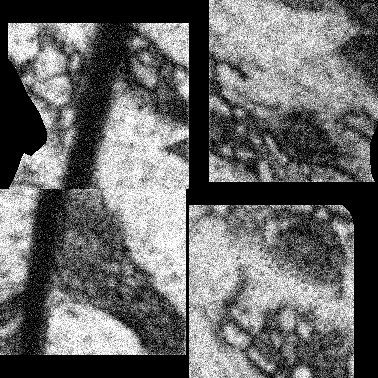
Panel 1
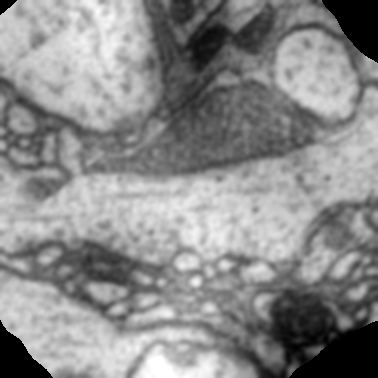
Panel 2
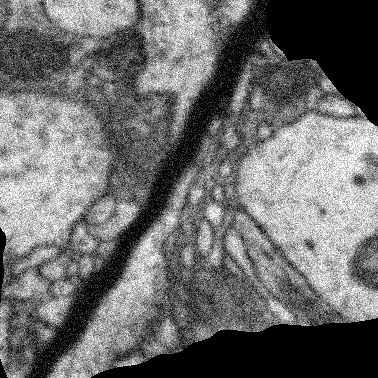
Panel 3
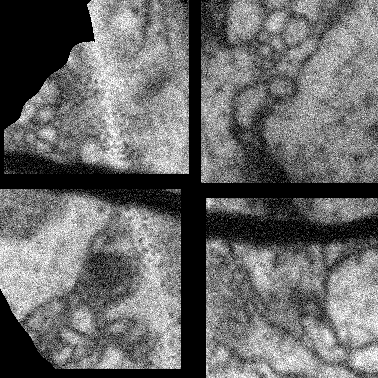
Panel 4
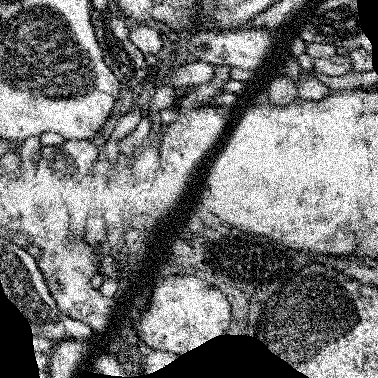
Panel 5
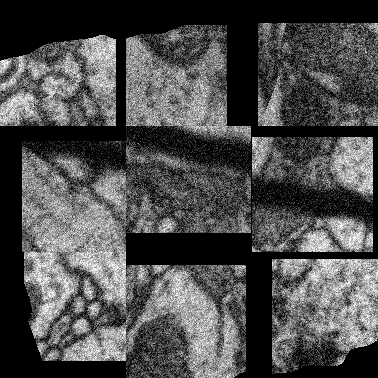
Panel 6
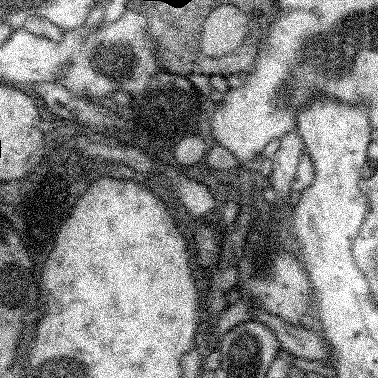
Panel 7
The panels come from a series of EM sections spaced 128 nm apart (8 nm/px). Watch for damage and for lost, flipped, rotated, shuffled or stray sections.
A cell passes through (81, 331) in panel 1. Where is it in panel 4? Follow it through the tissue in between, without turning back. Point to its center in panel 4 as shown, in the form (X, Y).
(363, 300)

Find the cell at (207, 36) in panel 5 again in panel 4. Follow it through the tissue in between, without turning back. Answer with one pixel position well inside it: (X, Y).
(243, 21)

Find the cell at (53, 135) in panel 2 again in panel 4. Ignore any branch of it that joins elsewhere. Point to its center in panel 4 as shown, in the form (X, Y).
(292, 59)

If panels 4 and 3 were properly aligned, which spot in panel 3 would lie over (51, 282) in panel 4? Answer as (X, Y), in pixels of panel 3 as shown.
(327, 124)

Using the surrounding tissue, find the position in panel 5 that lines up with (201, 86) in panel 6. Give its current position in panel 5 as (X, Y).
(349, 219)

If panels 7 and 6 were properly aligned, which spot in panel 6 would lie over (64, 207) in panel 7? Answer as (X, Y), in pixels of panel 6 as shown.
(288, 145)

